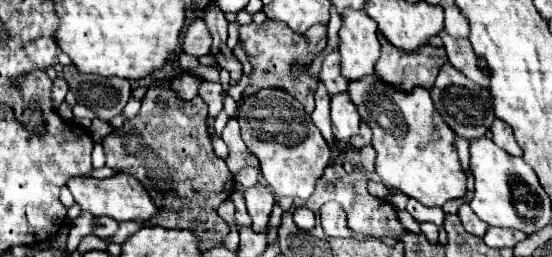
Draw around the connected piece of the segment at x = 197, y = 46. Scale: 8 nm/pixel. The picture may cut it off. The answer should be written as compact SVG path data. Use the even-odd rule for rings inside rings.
M197 17L187 29L187 35L183 41L183 51L189 55L201 57L201 55L209 55L211 45L213 45L213 37L211 37L205 21L201 17Z

